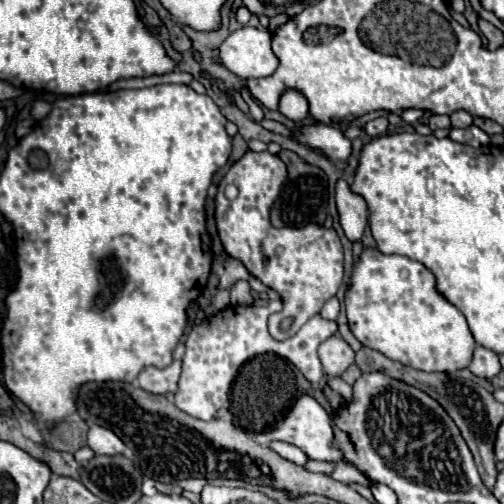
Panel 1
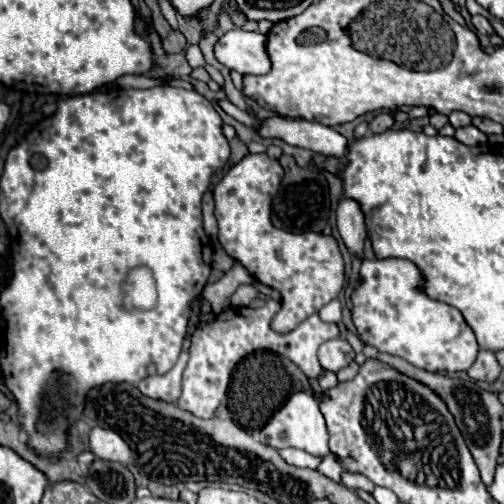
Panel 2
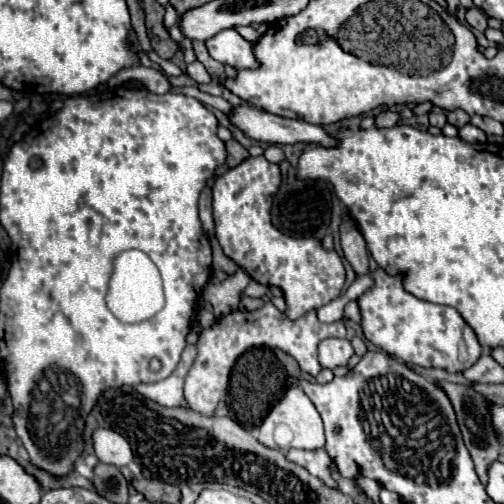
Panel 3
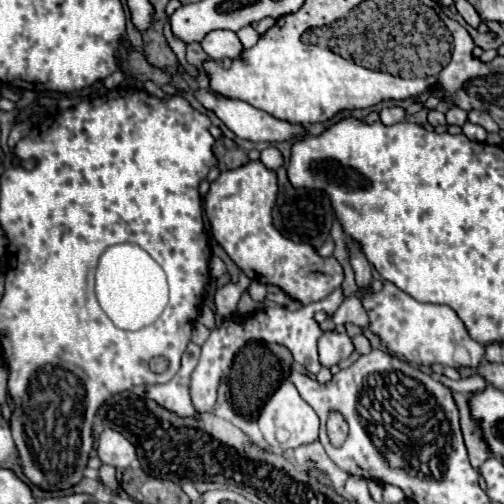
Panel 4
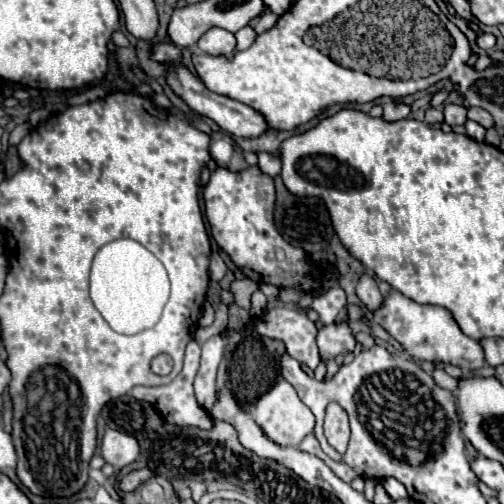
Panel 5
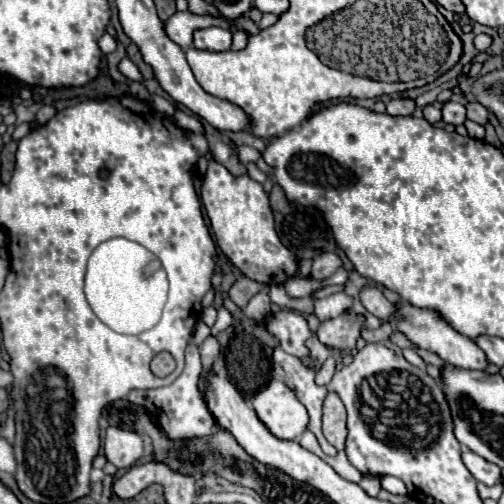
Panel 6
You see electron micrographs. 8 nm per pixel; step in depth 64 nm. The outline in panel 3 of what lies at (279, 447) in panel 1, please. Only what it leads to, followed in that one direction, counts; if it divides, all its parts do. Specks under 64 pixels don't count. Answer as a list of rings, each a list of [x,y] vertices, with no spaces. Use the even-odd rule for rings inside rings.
[[[290,450],[286,458],[302,468],[306,468],[310,474],[318,476],[324,484],[330,488],[338,488],[338,482],[332,478],[332,460],[326,454],[326,450]]]

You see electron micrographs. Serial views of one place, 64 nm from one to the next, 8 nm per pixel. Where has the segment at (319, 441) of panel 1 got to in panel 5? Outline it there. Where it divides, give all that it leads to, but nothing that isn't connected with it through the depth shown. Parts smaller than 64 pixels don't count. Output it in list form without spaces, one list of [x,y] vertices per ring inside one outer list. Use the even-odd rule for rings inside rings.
[[[278,380],[264,396],[258,398],[254,404],[254,418],[266,436],[282,446],[298,446],[302,438],[314,430],[314,416],[310,408],[302,404],[296,390],[286,380]]]

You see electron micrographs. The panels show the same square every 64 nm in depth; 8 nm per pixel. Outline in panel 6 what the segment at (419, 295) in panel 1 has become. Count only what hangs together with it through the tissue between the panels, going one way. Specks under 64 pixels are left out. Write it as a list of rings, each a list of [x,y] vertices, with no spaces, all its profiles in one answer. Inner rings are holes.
[[[406,302],[398,304],[398,318],[394,320],[394,326],[398,330],[402,330],[416,346],[424,348],[424,350],[430,350],[434,354],[438,354],[444,362],[452,364],[452,366],[458,366],[458,368],[464,368],[464,370],[486,370],[488,368],[488,358],[484,356],[484,352],[464,334],[456,332],[452,326],[448,326],[444,320],[438,318],[436,312],[432,310],[422,310],[422,308],[414,308]]]

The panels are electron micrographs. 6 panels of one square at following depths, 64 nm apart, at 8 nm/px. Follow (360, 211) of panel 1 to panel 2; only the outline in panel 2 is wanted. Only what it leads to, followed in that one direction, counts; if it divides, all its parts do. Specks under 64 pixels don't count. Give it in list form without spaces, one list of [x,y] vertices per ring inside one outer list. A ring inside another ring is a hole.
[[[342,198],[338,206],[338,232],[348,248],[348,252],[360,260],[364,260],[364,240],[366,240],[366,226],[360,206],[354,200]]]

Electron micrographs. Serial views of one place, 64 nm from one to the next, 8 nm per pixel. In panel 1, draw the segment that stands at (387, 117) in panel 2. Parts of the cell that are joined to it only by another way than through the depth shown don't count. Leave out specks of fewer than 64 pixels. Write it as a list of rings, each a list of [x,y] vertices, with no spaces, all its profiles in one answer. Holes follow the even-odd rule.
[[[378,116],[378,118],[372,118],[372,120],[368,120],[366,124],[364,124],[364,130],[366,130],[366,134],[368,136],[382,136],[382,134],[386,134],[386,130],[388,130],[388,118],[386,116]]]

